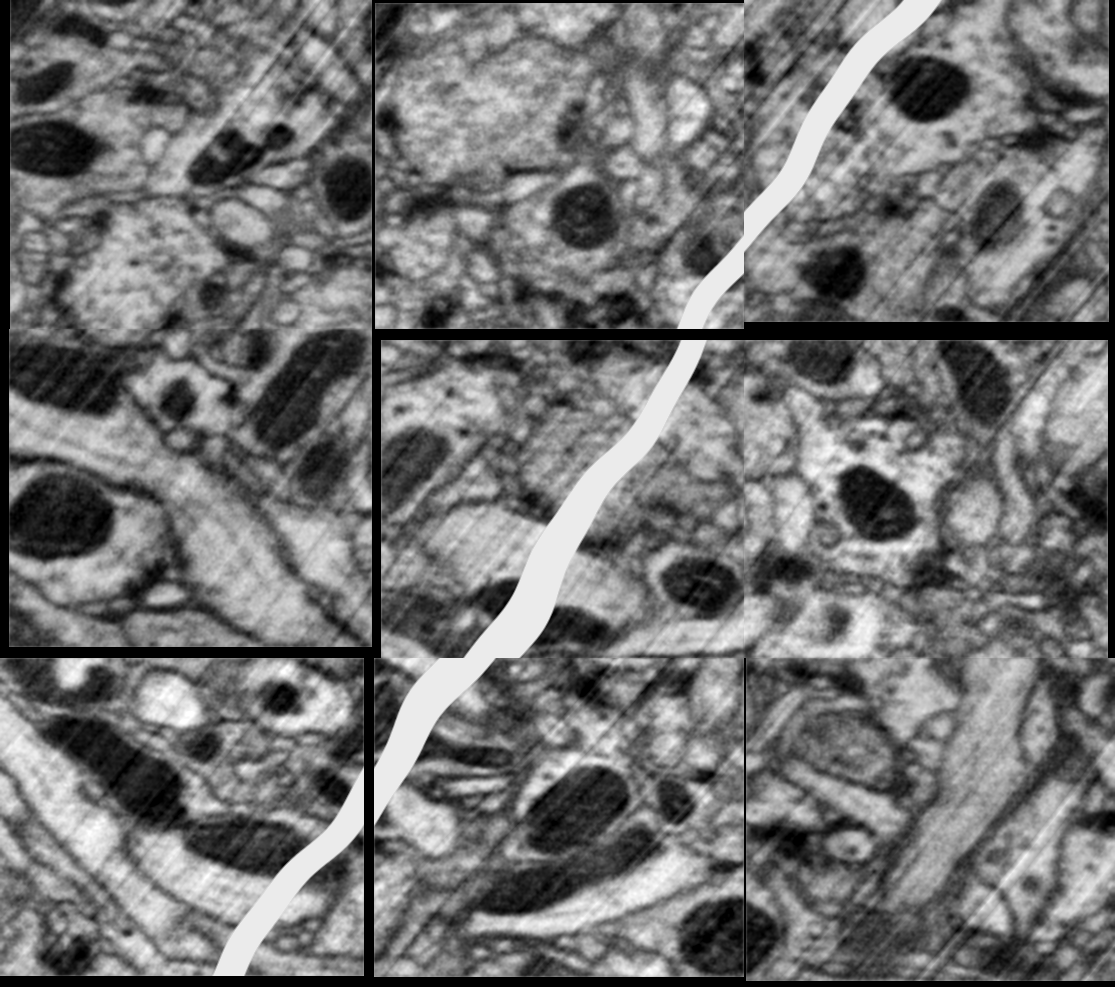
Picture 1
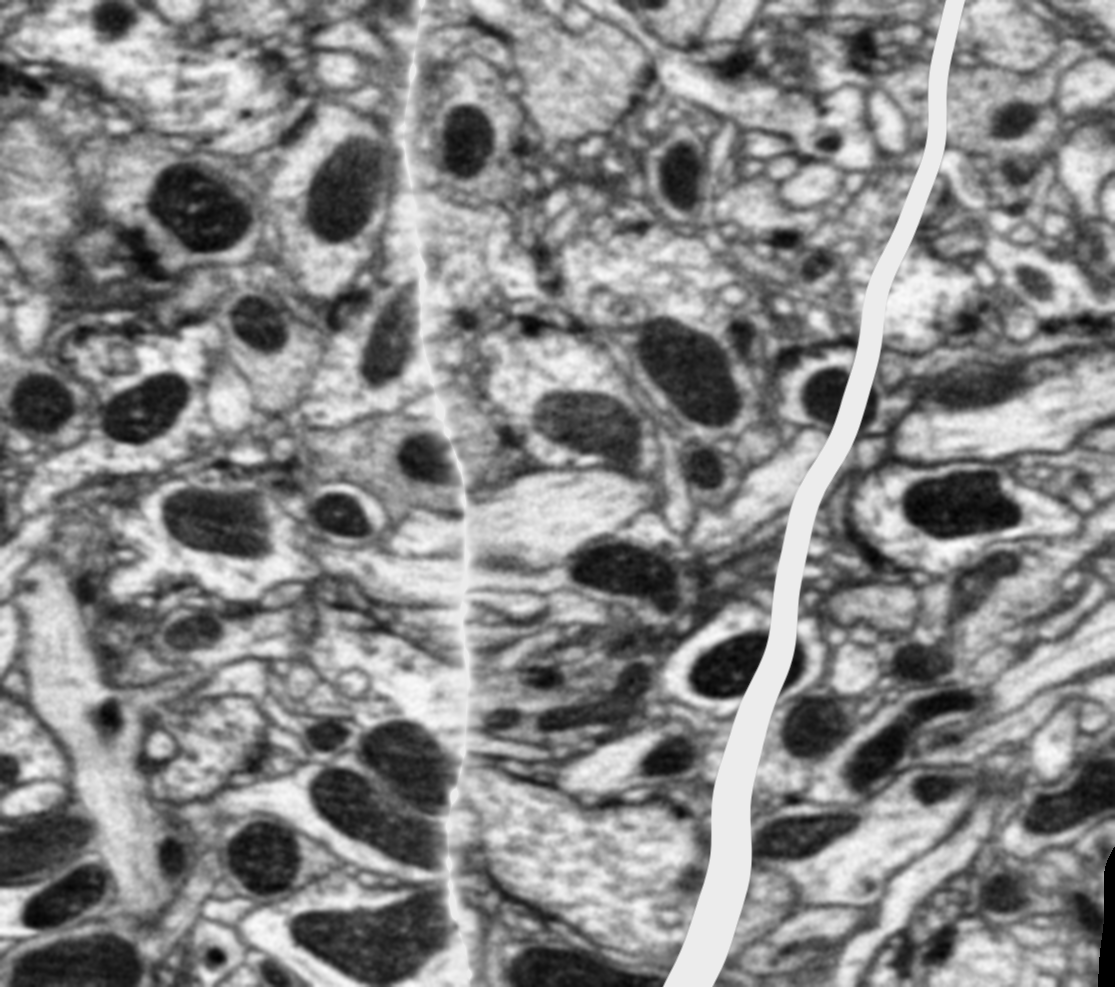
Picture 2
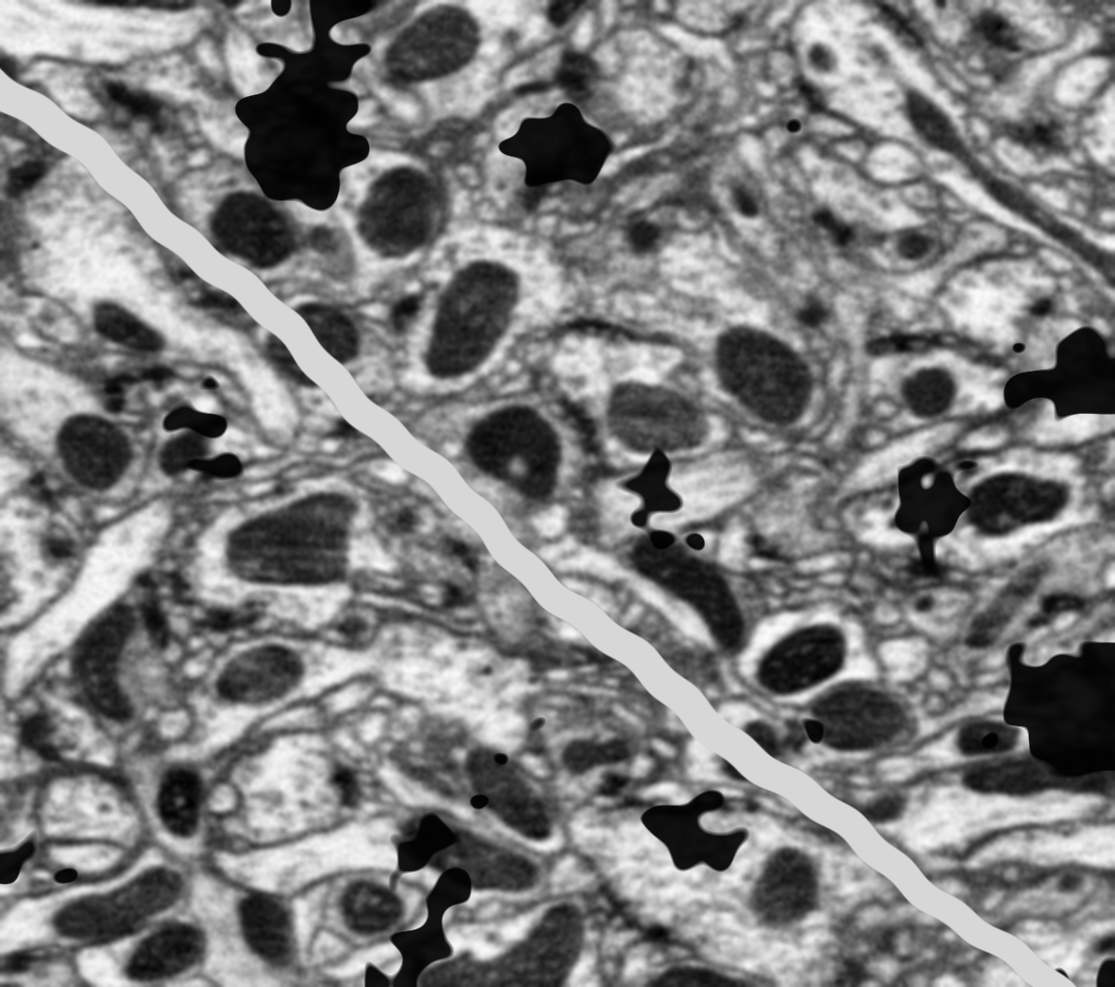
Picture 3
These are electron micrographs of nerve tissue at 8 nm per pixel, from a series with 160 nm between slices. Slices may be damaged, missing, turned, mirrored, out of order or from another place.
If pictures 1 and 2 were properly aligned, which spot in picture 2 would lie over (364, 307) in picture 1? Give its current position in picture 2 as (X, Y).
(650, 287)

